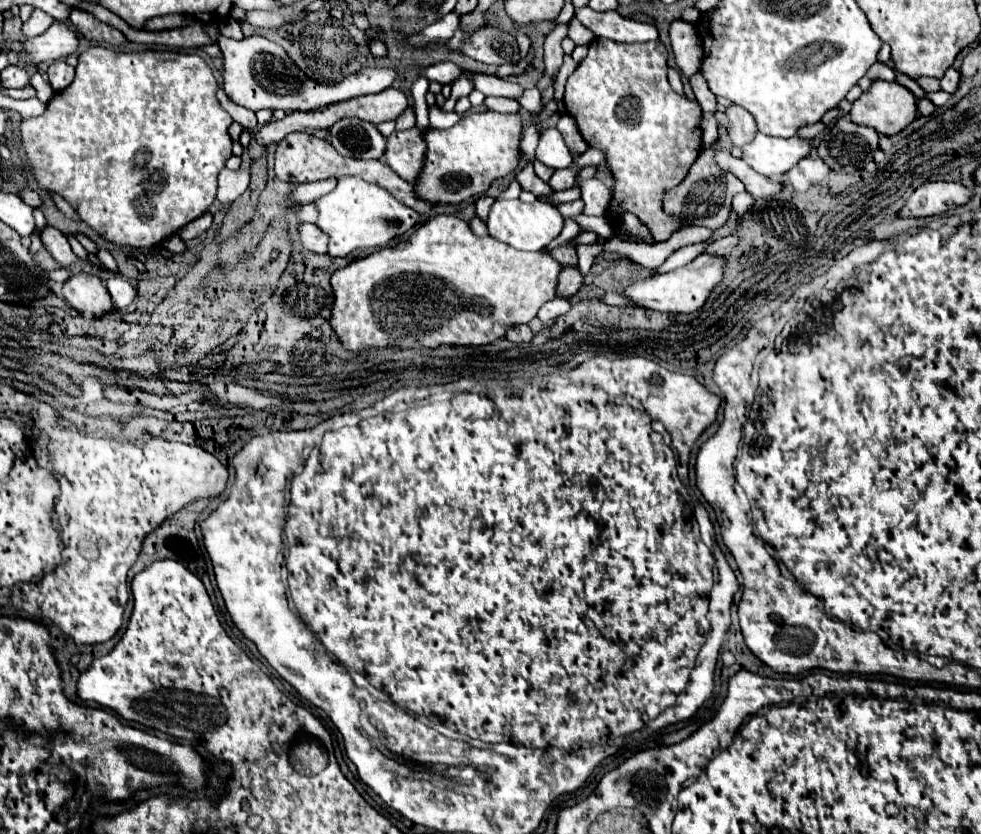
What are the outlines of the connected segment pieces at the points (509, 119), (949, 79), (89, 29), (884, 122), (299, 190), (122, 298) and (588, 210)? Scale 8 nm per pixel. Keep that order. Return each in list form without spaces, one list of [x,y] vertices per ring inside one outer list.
[[[491,110],[471,112],[447,130],[427,128],[423,134],[427,152],[423,168],[413,184],[415,196],[429,204],[461,204],[471,196],[483,194],[493,180],[503,178],[517,168],[521,158],[519,134],[519,114],[499,114]]]
[[[947,68],[941,78],[941,90],[953,94],[957,90],[957,84],[959,84],[959,72],[955,68]]]
[[[73,8],[73,10],[71,10],[71,16],[69,16],[69,22],[71,22],[85,38],[95,40],[95,42],[99,42],[99,44],[103,44],[103,42],[107,42],[107,44],[127,44],[125,36],[123,36],[117,28],[113,28],[113,26],[109,26],[109,24],[97,20],[97,18],[95,18],[91,12],[87,12],[87,10]]]
[[[875,80],[867,92],[863,92],[859,96],[859,100],[853,102],[853,108],[849,112],[851,120],[855,124],[861,124],[861,126],[871,126],[875,128],[879,134],[885,134],[885,136],[893,136],[897,132],[901,132],[907,124],[911,124],[917,116],[917,108],[915,108],[915,102],[917,98],[901,84],[897,82],[885,82],[885,80]]]
[[[327,178],[327,180],[323,180],[323,182],[297,184],[297,186],[291,190],[289,198],[291,198],[295,204],[309,204],[309,202],[317,200],[317,196],[331,192],[331,190],[335,188],[335,184],[337,184],[335,178]]]
[[[113,274],[107,280],[107,290],[109,290],[111,298],[113,298],[113,306],[115,308],[127,308],[131,304],[131,300],[135,298],[135,294],[137,294],[133,284],[127,278],[117,276],[117,274]]]
[[[597,178],[583,180],[579,186],[581,186],[581,198],[585,200],[585,212],[583,214],[603,216],[607,206],[613,200],[613,190]]]

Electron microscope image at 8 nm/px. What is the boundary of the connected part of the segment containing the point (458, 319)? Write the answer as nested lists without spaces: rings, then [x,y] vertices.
[[[433,216],[397,246],[383,248],[355,260],[331,276],[335,290],[331,326],[347,350],[361,350],[367,346],[481,346],[505,336],[509,326],[527,324],[533,320],[539,308],[557,296],[559,274],[561,264],[547,248],[537,252],[521,252],[491,238],[489,234],[477,236],[469,224],[457,216]]]

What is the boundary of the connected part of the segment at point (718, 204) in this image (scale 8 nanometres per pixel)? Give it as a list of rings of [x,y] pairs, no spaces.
[[[717,146],[705,150],[699,154],[699,158],[695,160],[695,164],[691,166],[689,174],[685,176],[685,180],[667,190],[663,196],[663,210],[677,218],[681,222],[681,226],[707,226],[711,230],[717,230],[719,226],[723,226],[729,220],[729,212],[731,212],[731,200],[737,192],[743,192],[743,184],[727,174],[727,172],[719,172],[719,166],[713,160],[713,152]]]

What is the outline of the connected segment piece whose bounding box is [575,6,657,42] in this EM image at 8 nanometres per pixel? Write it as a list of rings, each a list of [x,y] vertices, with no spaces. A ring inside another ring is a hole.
[[[587,6],[575,12],[577,20],[595,36],[605,36],[621,42],[649,42],[657,40],[657,28],[623,18],[619,12],[591,12]]]

